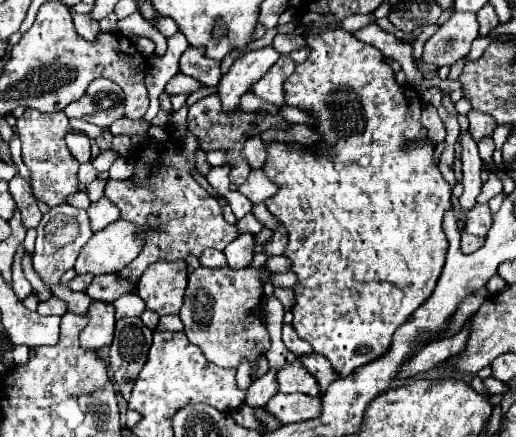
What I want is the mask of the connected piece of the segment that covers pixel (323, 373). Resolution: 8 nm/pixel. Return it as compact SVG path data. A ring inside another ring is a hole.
M308 353L308 355L302 355L298 357L300 363L318 379L322 391L326 391L330 379L338 379L338 375L334 375L334 369L330 367L330 363L322 357L322 355L316 355L316 353Z

